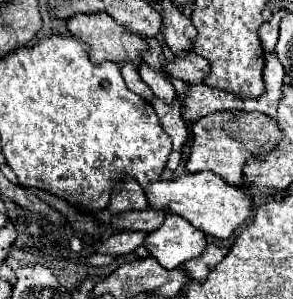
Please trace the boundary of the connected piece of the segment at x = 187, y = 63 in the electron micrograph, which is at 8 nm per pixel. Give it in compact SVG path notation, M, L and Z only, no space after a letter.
M185 53L183 57L175 57L175 61L167 63L167 73L197 85L205 83L205 77L211 73L211 63L197 53Z

